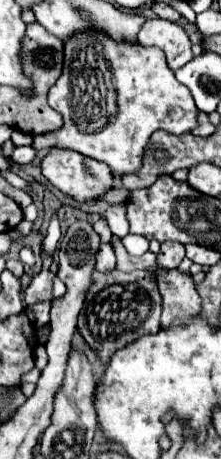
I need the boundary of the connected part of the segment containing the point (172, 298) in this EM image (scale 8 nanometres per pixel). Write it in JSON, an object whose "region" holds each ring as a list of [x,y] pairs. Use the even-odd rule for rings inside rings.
{"region":[[[161,269],[157,283],[163,297],[161,329],[167,329],[173,321],[187,321],[201,311],[201,299],[191,275],[179,273],[177,269]]]}

